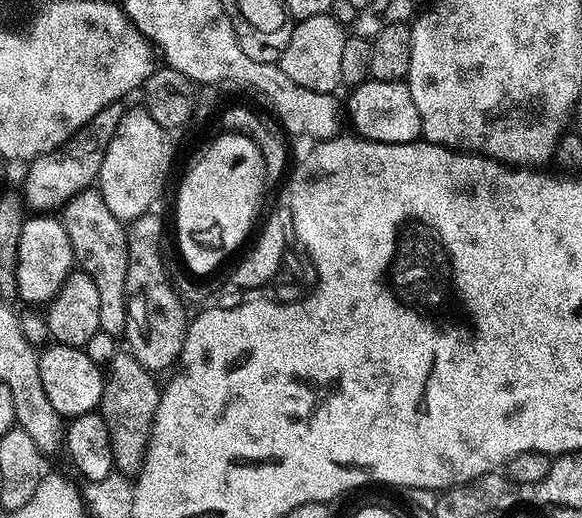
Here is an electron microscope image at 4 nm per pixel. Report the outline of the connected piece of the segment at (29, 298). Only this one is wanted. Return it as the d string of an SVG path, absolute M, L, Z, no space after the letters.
M32 214L22 226L22 238L18 238L18 262L16 263L16 294L25 305L47 306L62 290L66 278L74 270L74 257L70 246L70 234L66 234L63 219L56 214Z

